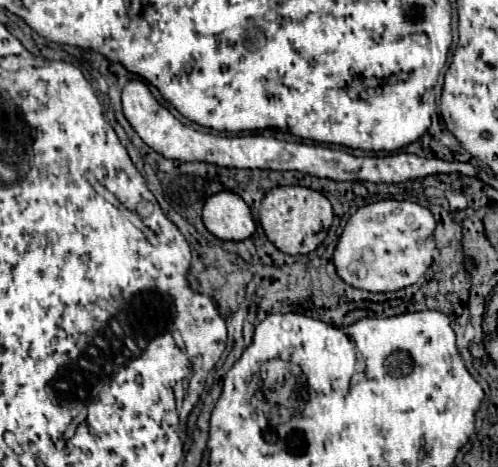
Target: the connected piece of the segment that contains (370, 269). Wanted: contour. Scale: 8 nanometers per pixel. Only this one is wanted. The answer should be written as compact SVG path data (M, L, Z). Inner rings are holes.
M378 201L378 203L370 203L360 207L346 223L336 251L334 251L334 265L338 275L352 287L356 289L364 289L364 291L372 291L372 293L386 293L386 291L398 291L404 289L412 283L416 283L424 271L430 267L432 257L434 257L434 233L436 221L432 217L432 213L412 201Z

